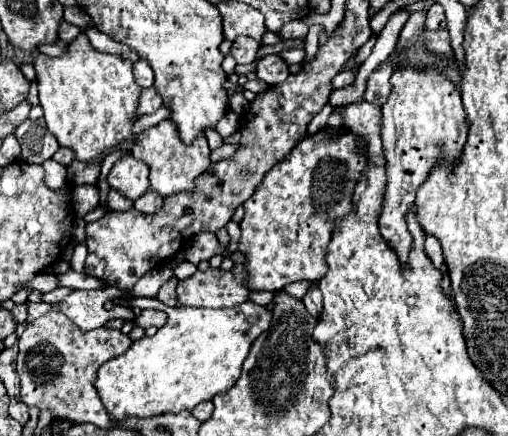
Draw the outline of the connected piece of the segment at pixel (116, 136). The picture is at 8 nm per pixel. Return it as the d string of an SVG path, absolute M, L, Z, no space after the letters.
M81 33L71 41L67 55L51 59L39 53L33 65L47 129L61 147L73 149L75 159L101 163L109 149L123 143L137 143L133 125L139 121L137 107L141 87L133 79L131 61L99 53L91 47L87 35Z

